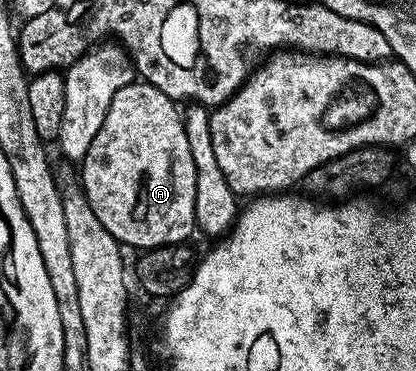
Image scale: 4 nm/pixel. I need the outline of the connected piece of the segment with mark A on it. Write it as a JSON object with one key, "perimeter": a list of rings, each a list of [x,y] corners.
{"perimeter":[[[138,79],[133,83],[120,87],[116,95],[112,95],[112,107],[108,107],[108,115],[104,115],[104,123],[100,131],[96,131],[96,139],[92,139],[92,147],[88,147],[88,155],[80,162],[82,169],[82,182],[80,188],[85,193],[92,211],[96,211],[96,219],[104,223],[104,227],[123,246],[131,245],[134,251],[158,249],[161,245],[181,246],[181,241],[189,239],[196,233],[194,220],[196,219],[196,163],[192,163],[192,151],[188,148],[188,135],[184,131],[184,117],[178,109],[179,106],[164,91],[147,85],[145,81]]]}

